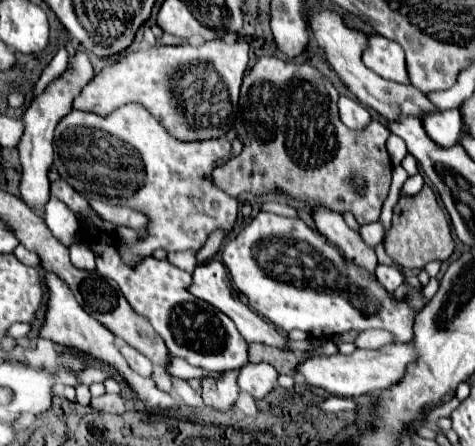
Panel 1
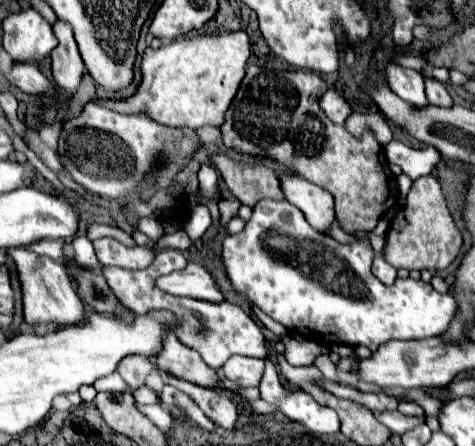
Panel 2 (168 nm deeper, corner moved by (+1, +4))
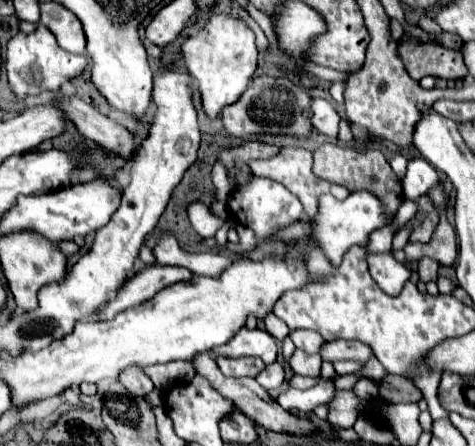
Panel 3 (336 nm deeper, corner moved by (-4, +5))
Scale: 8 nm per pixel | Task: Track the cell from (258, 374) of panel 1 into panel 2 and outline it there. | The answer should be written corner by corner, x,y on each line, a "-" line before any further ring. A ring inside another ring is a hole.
236,356
230,358
224,366
222,366
222,374
224,378
236,382
242,388
248,386
258,386
260,378
264,372
264,360
256,360
256,358
248,358
248,356

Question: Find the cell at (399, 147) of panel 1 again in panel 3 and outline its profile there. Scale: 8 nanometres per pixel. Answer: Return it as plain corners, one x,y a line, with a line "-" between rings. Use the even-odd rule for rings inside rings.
415,157
415,159
409,159
409,165
407,165
407,173
403,177
403,193
405,193
405,199
419,199
421,195
425,195
435,183
439,181
439,175
437,171
421,157

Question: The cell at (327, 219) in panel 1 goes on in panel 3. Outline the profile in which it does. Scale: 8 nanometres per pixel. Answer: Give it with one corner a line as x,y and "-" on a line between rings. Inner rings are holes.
285,147
273,159
267,159
267,161
249,161
249,167
251,167
253,175
279,181
295,197
299,197
299,201
305,207
305,215
307,217
315,217
317,215
317,199
321,195
331,193
337,199
345,199
349,195
349,191
345,187
341,187
341,185
335,185
335,183
329,183
329,181
323,181
323,179
315,177
313,171
311,171
311,165
313,165
313,153
307,151
307,149
297,149
297,147

